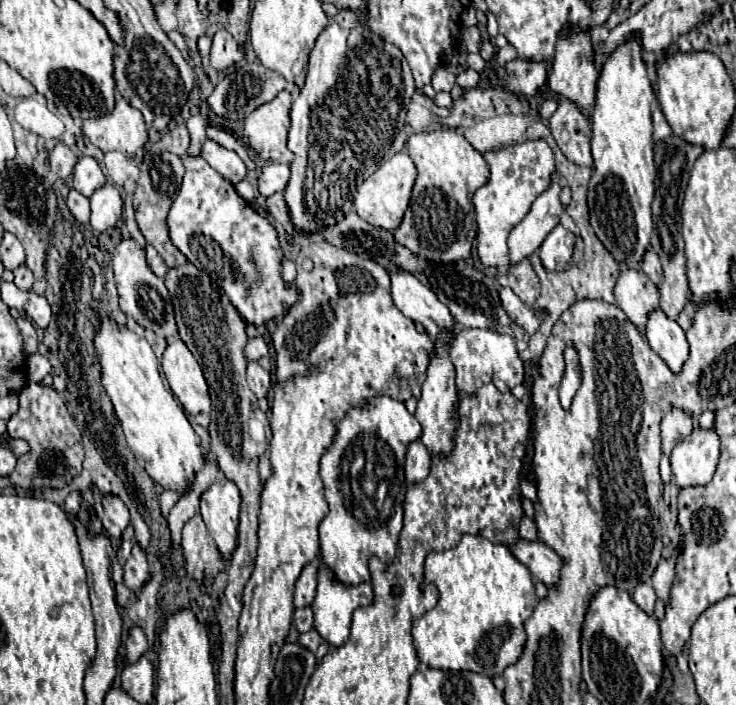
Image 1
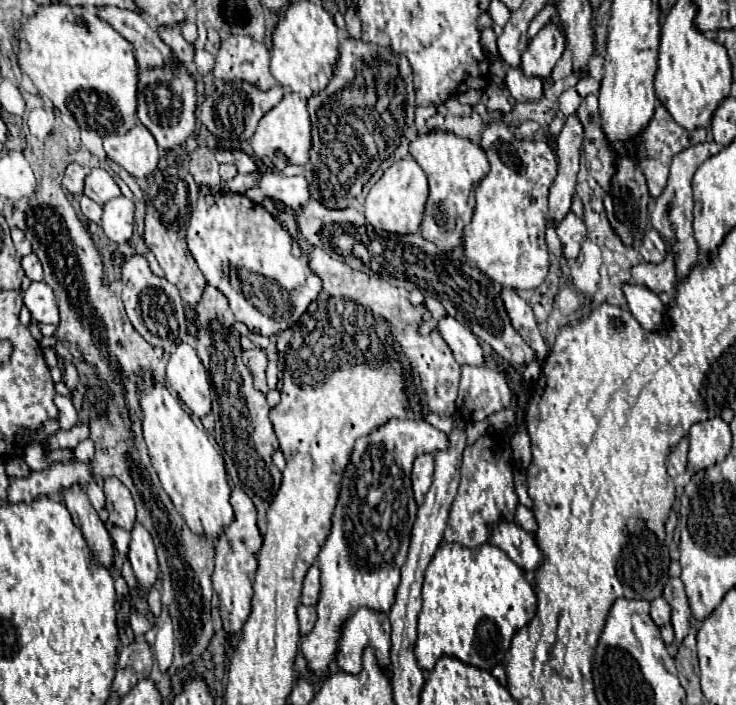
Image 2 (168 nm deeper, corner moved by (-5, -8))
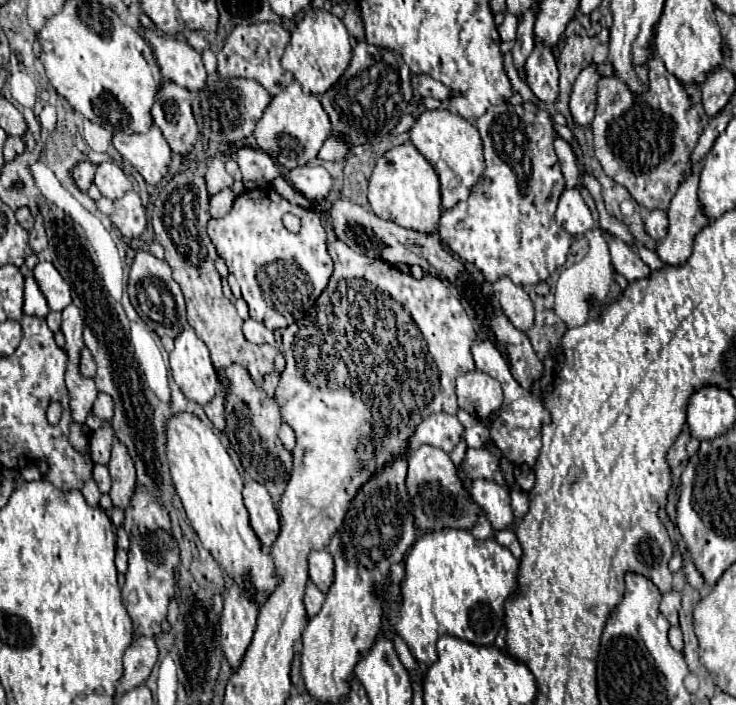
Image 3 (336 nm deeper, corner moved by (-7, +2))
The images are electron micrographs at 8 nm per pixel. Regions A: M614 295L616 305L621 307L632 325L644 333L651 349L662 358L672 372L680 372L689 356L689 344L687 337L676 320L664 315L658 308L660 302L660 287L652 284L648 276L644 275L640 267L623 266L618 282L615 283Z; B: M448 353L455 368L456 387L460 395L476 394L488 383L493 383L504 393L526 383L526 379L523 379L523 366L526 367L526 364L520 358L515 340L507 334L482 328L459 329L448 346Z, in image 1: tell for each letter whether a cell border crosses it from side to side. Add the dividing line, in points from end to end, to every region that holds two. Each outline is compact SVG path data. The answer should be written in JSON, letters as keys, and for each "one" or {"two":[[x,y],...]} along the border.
{"A":{"two":[[657,308],[655,307],[646,316],[644,332]]},"B":"one"}

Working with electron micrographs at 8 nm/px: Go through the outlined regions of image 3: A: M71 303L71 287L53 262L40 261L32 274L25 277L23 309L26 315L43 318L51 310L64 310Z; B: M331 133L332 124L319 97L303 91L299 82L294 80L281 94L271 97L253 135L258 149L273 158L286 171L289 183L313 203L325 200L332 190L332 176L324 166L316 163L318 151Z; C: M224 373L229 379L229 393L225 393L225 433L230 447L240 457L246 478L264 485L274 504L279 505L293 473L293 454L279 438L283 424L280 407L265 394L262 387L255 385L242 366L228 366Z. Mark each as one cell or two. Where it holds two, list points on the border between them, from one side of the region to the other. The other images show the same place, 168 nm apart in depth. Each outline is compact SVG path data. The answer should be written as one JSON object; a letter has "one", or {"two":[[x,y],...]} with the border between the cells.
{"A":{"two":[[32,274],[41,292],[50,310]]},"B":{"two":[[315,163],[299,165],[286,171]]},"C":"one"}

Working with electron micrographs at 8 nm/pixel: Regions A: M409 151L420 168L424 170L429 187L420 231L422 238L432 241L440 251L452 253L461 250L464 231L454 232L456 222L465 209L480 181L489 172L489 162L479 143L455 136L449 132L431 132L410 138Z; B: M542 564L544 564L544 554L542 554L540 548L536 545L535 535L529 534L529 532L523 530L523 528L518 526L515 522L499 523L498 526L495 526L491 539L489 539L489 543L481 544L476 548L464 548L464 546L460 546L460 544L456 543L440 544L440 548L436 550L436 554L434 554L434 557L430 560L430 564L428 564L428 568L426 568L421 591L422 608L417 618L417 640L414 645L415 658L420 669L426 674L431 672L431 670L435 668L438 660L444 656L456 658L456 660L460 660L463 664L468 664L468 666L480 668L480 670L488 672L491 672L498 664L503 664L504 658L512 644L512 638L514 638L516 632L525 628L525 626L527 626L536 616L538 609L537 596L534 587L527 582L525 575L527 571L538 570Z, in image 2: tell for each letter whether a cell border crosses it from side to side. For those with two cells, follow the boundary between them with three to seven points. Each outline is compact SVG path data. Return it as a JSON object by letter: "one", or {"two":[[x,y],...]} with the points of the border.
{"A":"one","B":{"two":[[489,543],[499,547],[526,571]]}}

